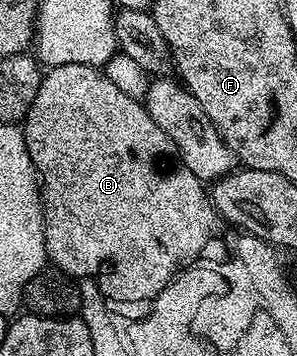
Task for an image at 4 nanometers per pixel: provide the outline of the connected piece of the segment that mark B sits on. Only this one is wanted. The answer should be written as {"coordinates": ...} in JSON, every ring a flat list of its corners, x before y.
{"coordinates":[[69,63,68,65,57,65,48,68,43,73,43,81,39,84,37,99,29,107,27,116,21,122,25,147,29,151,29,159,33,159,33,167,39,178,41,186,41,196,43,198,43,230,45,231,45,247,50,264,68,277,76,279,90,279,97,283,100,294,106,297,108,302,113,299,121,299,130,303,144,301,150,303,171,281,171,278,180,272,181,267,194,262,199,252,206,250,216,236,215,228,221,225,221,218,215,210,215,204,211,202,208,190,204,182,189,171,179,160,179,153,175,145,153,123,153,115,149,115,146,104,140,98,125,95,117,83,113,83,107,78,106,72,102,68,93,65,78,65]]}

